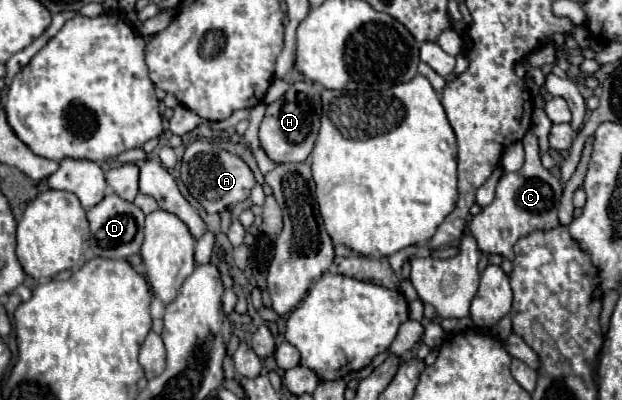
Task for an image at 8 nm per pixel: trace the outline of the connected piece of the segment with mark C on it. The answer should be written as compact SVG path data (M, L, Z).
M528 130L522 138L526 150L526 162L518 172L504 172L496 186L496 198L490 206L482 208L476 216L472 216L468 230L476 238L478 248L484 254L502 254L512 260L512 246L518 238L534 232L534 230L550 230L556 228L558 222L558 204L562 198L562 182L542 166L538 138L532 130Z

